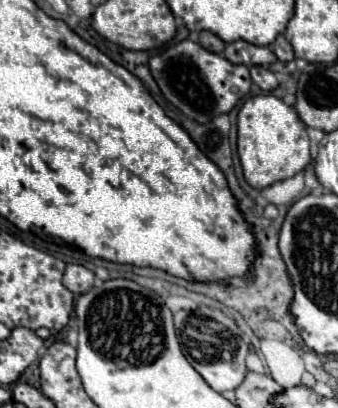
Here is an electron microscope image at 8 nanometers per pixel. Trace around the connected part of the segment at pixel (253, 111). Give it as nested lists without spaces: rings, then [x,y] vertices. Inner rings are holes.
[[[257,94],[241,106],[237,116],[237,136],[237,152],[243,176],[247,184],[257,190],[303,172],[303,168],[311,162],[305,124],[291,106],[273,94]]]

